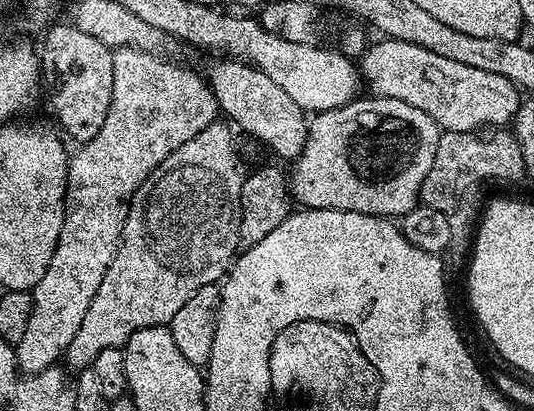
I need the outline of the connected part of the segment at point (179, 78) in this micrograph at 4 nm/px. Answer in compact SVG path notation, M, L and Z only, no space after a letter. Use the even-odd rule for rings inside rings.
M118 47L113 50L114 58L112 59L112 103L108 107L108 119L104 119L104 127L100 127L98 134L85 142L81 146L82 149L78 154L69 158L70 171L66 175L66 218L64 219L64 227L58 236L58 246L52 255L52 263L48 267L48 271L44 271L44 279L40 279L40 283L35 285L32 290L34 298L34 310L28 321L28 327L22 338L16 343L16 356L18 358L18 368L23 374L33 375L43 373L45 369L57 366L63 360L66 348L72 343L72 339L76 335L76 331L80 331L80 325L84 323L84 315L88 315L88 307L92 303L92 299L96 295L96 291L100 291L100 283L104 279L106 269L112 263L112 259L118 250L118 244L122 241L122 232L124 231L124 223L126 216L130 210L130 201L134 197L135 191L144 183L144 179L148 179L148 175L156 167L160 167L160 163L164 163L164 159L168 159L168 155L172 155L172 151L176 151L176 147L180 147L184 143L188 143L188 139L192 139L192 135L200 135L200 131L204 131L204 127L208 127L219 116L220 110L214 92L210 90L210 86L203 74L193 73L190 69L181 69L178 65L165 65L159 54L145 53L142 49L126 49Z

